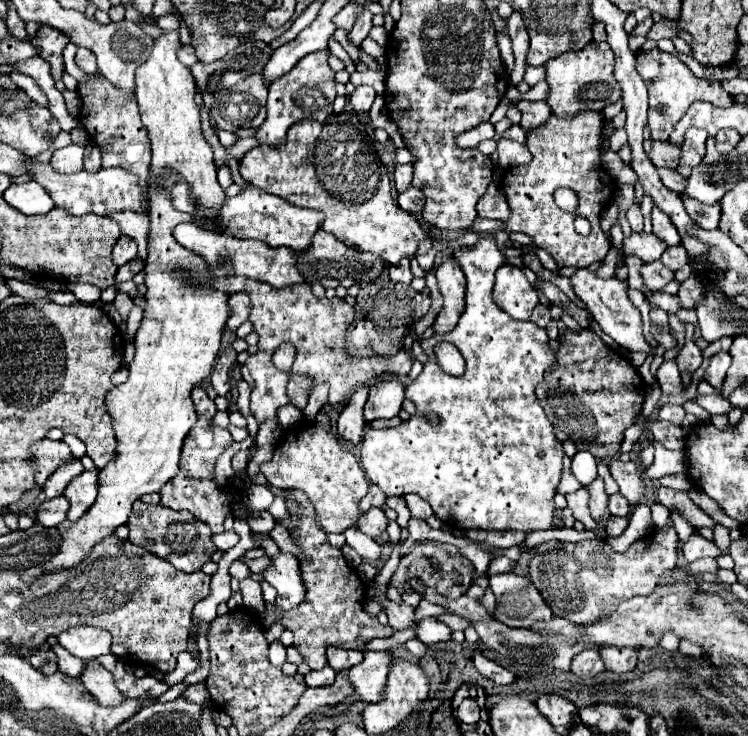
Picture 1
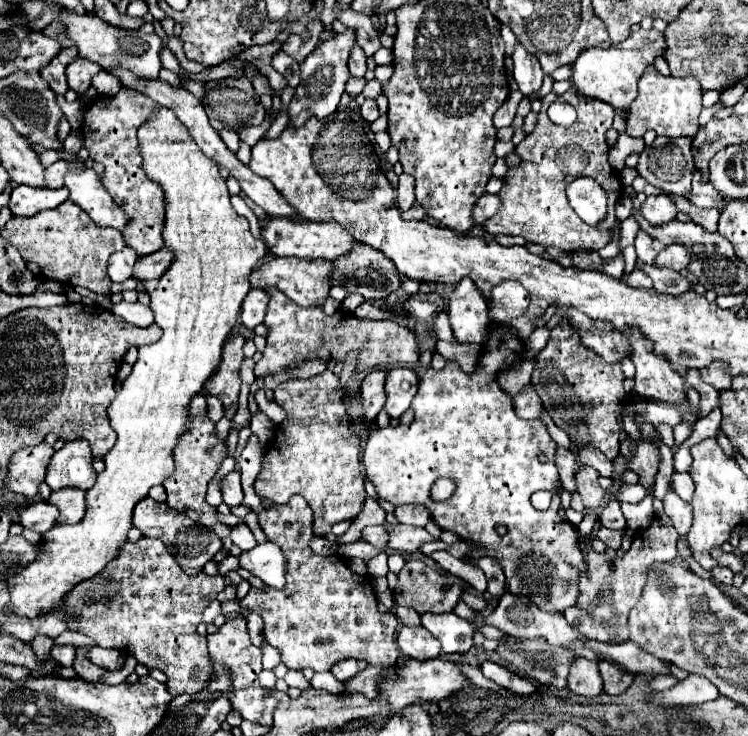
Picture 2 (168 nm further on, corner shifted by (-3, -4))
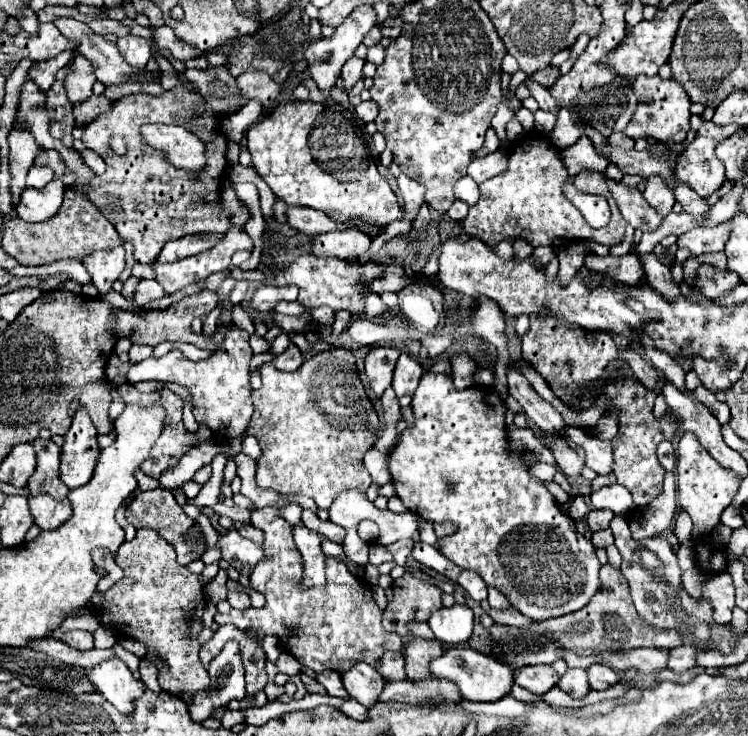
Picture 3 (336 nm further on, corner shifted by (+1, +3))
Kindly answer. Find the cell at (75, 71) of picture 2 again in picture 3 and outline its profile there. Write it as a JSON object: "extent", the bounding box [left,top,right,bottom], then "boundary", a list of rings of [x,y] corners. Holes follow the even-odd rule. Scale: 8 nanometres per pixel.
{"extent":[65,53,97,103],"boundary":[[[77,53],[75,59],[71,61],[69,73],[65,77],[65,89],[67,89],[69,101],[71,103],[85,101],[91,95],[91,87],[95,81],[97,79],[91,73],[91,63],[85,61],[85,57],[79,57],[79,53]]]}

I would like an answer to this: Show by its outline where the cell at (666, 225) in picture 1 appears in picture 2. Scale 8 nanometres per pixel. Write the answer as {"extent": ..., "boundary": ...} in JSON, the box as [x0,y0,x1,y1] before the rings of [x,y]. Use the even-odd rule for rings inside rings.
{"extent":[641,194,677,224],"boundary":[[[659,194],[659,196],[647,196],[647,200],[641,204],[641,214],[651,222],[651,224],[665,224],[675,220],[677,216],[677,206],[671,202],[669,196]]]}

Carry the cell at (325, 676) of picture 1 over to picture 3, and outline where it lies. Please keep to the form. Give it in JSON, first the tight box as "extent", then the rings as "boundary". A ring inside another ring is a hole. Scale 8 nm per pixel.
{"extent":[317,671,349,699],"boundary":[[[331,671],[331,673],[321,673],[321,675],[317,675],[317,681],[325,687],[325,691],[327,691],[329,695],[333,695],[333,697],[343,697],[343,699],[349,697],[349,695],[345,693],[345,689],[343,689],[341,675],[339,675],[339,673],[335,673],[335,671]]]}

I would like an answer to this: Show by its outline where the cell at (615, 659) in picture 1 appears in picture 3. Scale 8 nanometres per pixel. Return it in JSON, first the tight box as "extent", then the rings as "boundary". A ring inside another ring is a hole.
{"extent":[587,665,619,691],"boundary":[[[591,665],[587,673],[589,673],[589,685],[595,691],[605,691],[615,683],[619,683],[619,675],[613,669],[607,669],[607,665]]]}

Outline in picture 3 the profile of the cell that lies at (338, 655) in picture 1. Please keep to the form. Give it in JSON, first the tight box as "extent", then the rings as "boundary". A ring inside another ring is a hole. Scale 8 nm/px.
{"extent":[341,661,385,707],"boundary":[[[357,661],[341,677],[343,677],[343,685],[347,693],[367,707],[371,707],[377,701],[379,693],[383,691],[383,683],[385,683],[385,679],[375,671],[375,667],[363,661]]]}

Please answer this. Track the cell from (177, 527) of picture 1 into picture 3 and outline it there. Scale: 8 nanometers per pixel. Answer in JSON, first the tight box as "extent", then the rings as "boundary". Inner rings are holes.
{"extent":[125,489,205,565],"boundary":[[[153,489],[153,491],[141,491],[141,493],[137,493],[135,499],[127,505],[125,517],[137,529],[141,529],[141,527],[153,529],[165,541],[169,541],[173,545],[173,549],[177,551],[179,565],[189,565],[191,561],[201,559],[201,555],[205,551],[205,537],[201,533],[199,523],[195,519],[191,519],[191,517],[185,515],[185,511],[175,503],[173,493],[167,491],[167,489]]]}

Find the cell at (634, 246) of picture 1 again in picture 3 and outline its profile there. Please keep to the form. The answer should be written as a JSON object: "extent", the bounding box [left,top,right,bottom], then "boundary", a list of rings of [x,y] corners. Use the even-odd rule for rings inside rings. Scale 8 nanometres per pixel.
{"extent":[677,223,729,257],"boundary":[[[727,223],[717,225],[713,229],[691,229],[677,239],[679,249],[687,249],[691,257],[711,253],[711,251],[723,251],[723,245],[729,237]]]}

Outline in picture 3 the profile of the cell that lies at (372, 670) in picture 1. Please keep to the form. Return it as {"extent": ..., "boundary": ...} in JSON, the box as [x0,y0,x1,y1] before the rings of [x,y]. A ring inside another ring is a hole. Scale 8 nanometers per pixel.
{"extent":[429,647,513,701],"boundary":[[[451,647],[441,657],[431,659],[431,663],[429,663],[431,677],[439,679],[439,681],[455,683],[465,701],[499,701],[503,695],[509,693],[509,689],[513,685],[511,671],[513,669],[509,665],[503,665],[489,655],[467,649],[467,647]]]}

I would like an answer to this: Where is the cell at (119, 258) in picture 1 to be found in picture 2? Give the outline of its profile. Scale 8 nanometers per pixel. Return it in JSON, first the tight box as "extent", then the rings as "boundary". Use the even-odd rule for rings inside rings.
{"extent":[107,246,137,282],"boundary":[[[125,246],[119,252],[113,252],[107,266],[107,276],[111,278],[111,282],[125,282],[127,278],[131,278],[135,260],[137,260],[137,254],[129,246]]]}

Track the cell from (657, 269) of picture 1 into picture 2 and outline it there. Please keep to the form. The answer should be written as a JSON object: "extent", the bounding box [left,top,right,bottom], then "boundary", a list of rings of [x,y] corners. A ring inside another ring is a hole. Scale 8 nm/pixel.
{"extent":[623,268,653,288],"boundary":[[[635,268],[629,276],[623,276],[623,280],[625,280],[625,284],[631,284],[635,288],[653,288],[651,278],[643,270],[639,270],[639,268]]]}

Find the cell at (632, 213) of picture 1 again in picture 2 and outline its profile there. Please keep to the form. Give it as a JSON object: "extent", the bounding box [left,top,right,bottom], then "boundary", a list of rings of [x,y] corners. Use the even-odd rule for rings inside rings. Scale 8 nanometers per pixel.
{"extent":[635,230,657,266],"boundary":[[[639,230],[639,234],[637,234],[635,248],[637,248],[637,256],[639,256],[639,260],[641,260],[643,264],[649,264],[649,266],[655,264],[657,252],[653,250],[653,240],[651,240],[643,230]]]}

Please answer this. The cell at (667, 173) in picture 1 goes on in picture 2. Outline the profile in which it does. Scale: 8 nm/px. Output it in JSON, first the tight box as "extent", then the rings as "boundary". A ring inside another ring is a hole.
{"extent":[689,172,731,210],"boundary":[[[695,172],[693,176],[693,192],[689,194],[689,202],[693,202],[695,206],[701,206],[701,208],[717,208],[717,210],[723,210],[727,208],[727,204],[731,200],[723,200],[723,196],[719,196],[713,188],[713,184],[701,184],[701,174]]]}

